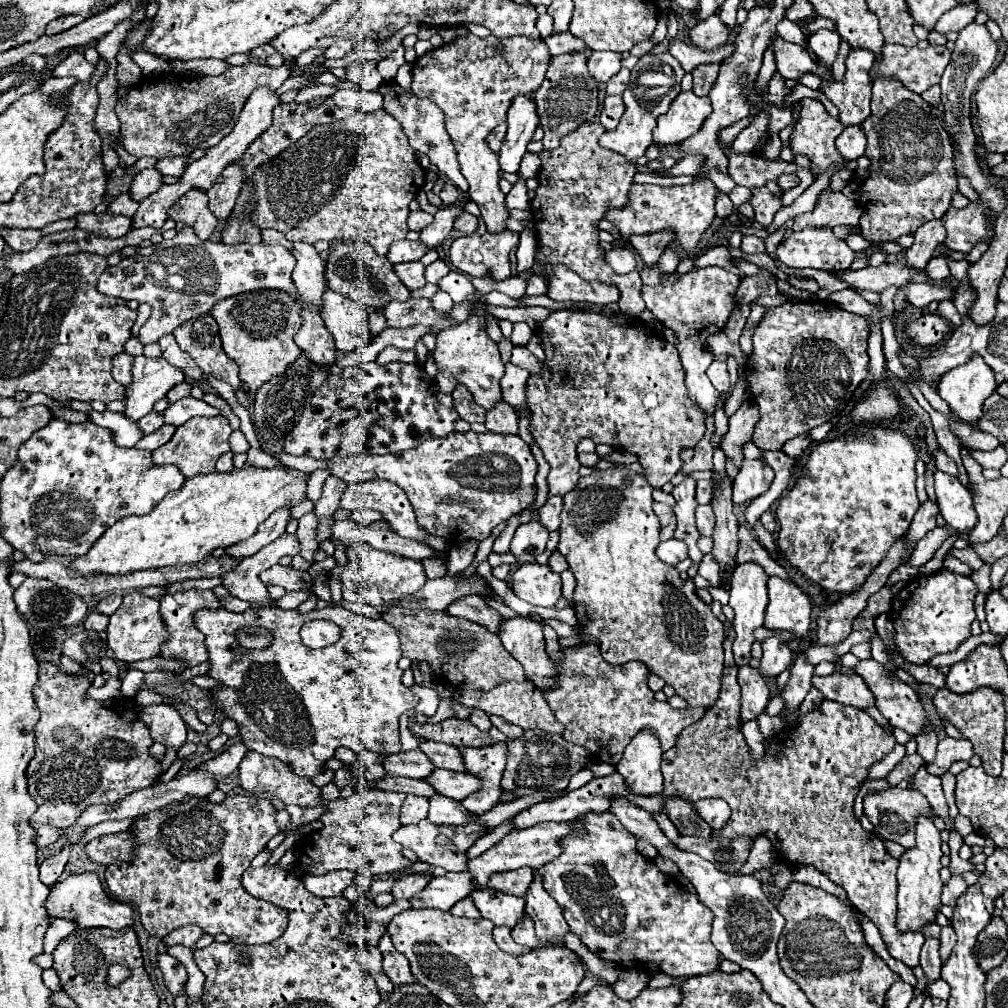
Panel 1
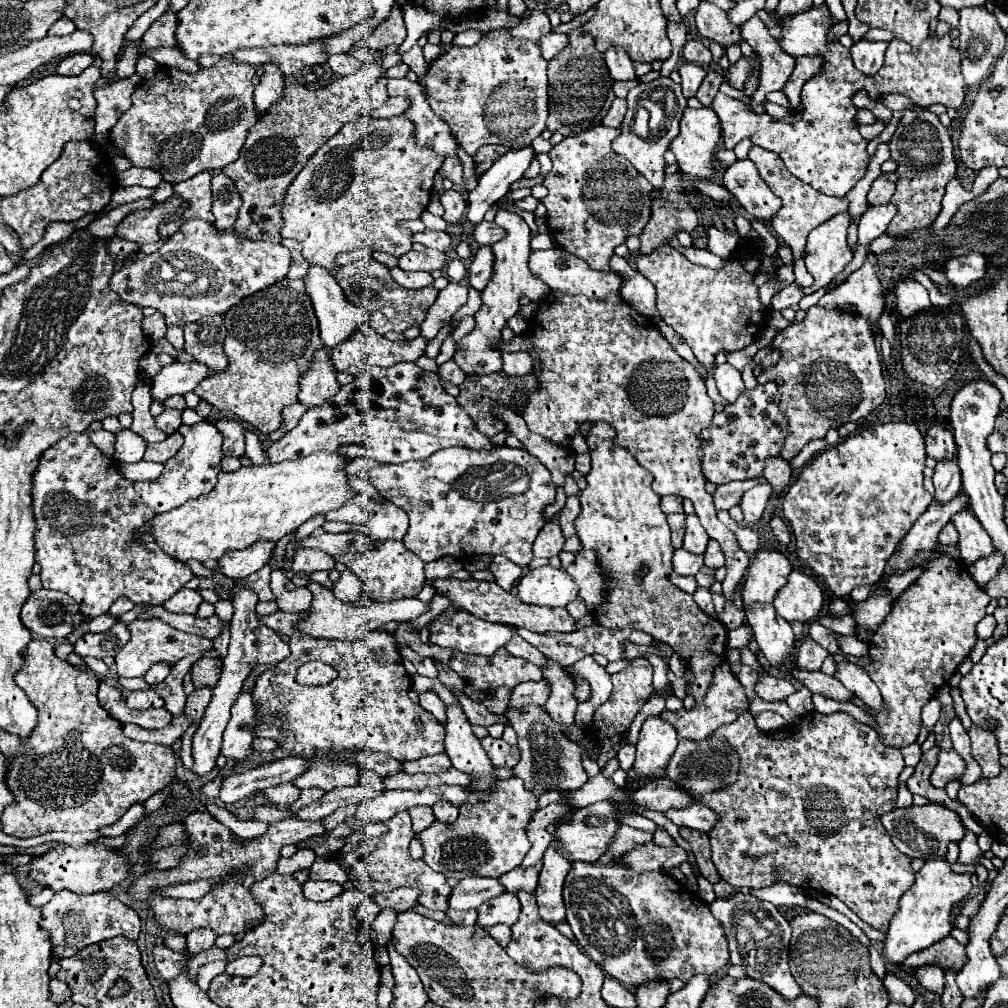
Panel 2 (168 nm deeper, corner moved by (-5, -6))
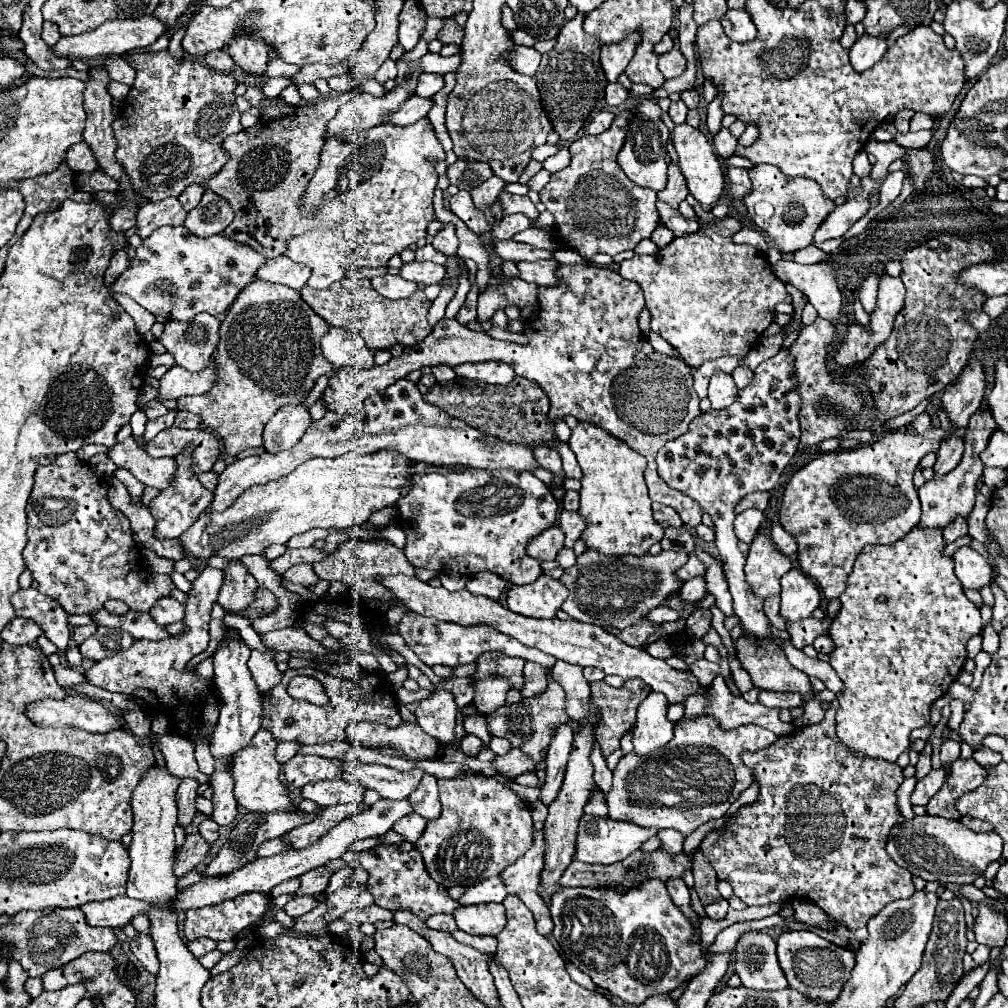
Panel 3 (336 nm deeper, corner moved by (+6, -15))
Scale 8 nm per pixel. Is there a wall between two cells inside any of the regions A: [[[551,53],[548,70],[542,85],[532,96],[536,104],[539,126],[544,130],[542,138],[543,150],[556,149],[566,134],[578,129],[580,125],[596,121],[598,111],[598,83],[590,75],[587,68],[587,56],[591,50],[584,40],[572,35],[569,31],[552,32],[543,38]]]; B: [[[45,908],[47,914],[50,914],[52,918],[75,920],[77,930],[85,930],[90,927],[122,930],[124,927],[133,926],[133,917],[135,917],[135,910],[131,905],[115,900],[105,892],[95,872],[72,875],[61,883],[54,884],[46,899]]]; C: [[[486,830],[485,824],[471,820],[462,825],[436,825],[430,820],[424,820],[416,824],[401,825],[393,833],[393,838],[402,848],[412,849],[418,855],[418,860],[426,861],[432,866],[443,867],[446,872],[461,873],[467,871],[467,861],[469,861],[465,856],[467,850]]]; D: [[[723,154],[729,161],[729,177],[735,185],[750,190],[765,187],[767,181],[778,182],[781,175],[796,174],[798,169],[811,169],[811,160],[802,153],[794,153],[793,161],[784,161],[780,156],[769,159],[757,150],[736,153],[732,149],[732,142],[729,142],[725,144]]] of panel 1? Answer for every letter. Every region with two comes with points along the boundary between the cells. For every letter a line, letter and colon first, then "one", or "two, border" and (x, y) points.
A: two, border (551, 56), (565, 52), (582, 52), (586, 56)
B: one
C: one
D: one

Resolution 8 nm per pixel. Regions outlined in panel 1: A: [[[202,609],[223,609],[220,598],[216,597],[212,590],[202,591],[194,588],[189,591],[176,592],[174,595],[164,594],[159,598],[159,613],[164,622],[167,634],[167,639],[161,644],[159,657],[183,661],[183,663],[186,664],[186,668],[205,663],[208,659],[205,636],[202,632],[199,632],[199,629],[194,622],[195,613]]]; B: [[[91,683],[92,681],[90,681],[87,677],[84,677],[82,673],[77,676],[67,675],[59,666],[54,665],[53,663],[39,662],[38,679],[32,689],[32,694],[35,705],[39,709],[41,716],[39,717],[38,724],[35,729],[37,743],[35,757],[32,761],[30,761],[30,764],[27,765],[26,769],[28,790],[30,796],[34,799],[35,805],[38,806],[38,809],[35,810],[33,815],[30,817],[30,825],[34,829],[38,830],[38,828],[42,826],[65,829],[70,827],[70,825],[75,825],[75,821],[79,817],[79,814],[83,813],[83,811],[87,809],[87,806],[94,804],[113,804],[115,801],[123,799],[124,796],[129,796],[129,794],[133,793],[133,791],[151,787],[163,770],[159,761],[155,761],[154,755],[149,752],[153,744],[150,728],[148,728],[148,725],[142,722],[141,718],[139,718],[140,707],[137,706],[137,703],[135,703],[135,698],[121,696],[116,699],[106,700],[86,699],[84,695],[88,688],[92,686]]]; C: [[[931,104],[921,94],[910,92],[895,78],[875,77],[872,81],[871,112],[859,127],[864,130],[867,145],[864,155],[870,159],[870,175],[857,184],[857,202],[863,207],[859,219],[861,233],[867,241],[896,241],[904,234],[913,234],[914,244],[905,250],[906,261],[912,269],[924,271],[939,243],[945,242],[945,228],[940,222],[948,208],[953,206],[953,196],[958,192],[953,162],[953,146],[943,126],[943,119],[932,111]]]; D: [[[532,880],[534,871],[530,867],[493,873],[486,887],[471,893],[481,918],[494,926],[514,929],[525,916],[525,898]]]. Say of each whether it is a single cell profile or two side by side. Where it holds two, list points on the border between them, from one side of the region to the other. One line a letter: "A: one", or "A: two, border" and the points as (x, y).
A: one
B: one
C: two, border (939, 221), (930, 219), (913, 234)
D: two, border (487, 886), (506, 893), (524, 898)

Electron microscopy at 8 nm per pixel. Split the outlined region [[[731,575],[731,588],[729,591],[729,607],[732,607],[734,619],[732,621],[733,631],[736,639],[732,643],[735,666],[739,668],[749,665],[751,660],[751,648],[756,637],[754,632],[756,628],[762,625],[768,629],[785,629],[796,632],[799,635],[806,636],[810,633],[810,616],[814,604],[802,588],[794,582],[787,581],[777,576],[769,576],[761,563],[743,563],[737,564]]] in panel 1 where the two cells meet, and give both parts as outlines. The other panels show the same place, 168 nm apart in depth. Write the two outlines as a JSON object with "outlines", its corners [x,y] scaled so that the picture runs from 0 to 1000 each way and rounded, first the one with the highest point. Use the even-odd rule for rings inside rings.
{"outlines":[[[[737,559],[731,560],[725,570],[725,583],[723,586],[723,602],[726,602],[728,614],[726,616],[727,626],[730,629],[730,634],[726,638],[726,646],[728,648],[729,661],[733,663],[743,660],[745,655],[745,643],[750,632],[748,627],[750,623],[756,622],[759,614],[759,606],[763,597],[761,590],[761,576],[763,570],[758,566],[755,559]]],[[[771,571],[761,576],[763,597],[757,621],[762,624],[779,624],[800,631],[804,628],[804,611],[808,599],[796,583],[788,577]]]]}

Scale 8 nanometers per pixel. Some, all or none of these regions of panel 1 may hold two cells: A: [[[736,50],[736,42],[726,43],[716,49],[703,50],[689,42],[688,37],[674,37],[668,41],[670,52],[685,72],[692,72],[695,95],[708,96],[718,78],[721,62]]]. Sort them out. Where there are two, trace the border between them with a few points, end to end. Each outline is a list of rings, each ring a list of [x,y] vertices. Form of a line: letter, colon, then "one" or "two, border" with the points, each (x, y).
A: two, border (720, 62), (711, 61), (698, 64), (691, 71)

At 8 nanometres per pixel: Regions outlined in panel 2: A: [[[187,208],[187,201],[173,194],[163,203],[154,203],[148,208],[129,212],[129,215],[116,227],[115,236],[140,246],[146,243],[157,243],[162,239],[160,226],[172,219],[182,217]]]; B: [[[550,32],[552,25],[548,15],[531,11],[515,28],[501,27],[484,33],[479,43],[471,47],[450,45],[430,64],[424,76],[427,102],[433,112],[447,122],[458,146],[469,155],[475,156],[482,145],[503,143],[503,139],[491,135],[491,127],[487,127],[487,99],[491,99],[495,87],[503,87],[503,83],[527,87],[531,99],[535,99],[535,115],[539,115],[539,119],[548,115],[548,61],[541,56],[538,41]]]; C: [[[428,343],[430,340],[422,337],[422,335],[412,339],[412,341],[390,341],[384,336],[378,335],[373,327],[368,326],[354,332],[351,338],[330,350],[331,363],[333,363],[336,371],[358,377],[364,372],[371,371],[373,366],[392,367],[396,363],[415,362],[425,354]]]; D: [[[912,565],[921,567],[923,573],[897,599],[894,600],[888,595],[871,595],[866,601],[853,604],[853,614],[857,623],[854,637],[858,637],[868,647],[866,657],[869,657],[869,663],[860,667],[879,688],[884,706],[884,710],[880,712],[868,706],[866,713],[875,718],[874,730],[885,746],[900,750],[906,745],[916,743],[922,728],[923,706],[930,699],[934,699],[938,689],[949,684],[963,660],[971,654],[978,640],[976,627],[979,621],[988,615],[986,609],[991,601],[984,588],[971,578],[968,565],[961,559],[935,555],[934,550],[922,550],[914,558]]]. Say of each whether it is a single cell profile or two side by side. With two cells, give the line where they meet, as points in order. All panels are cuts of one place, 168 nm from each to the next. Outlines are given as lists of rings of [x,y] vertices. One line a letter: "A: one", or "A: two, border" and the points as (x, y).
A: one
B: two, border (510, 28), (509, 32), (514, 37), (524, 37), (537, 43)
C: one
D: two, border (893, 599), (890, 611), (873, 630), (857, 626)

